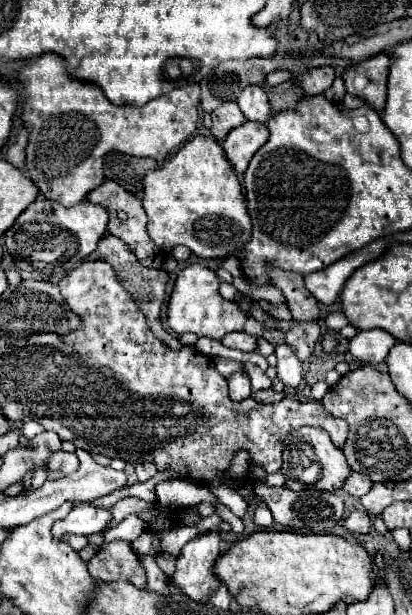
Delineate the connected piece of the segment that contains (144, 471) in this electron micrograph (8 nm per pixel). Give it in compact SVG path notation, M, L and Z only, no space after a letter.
M145 462L145 464L137 464L137 466L135 466L135 472L137 472L137 478L139 478L141 482L145 482L145 480L153 478L153 474L157 472L157 468L155 468L155 464Z

